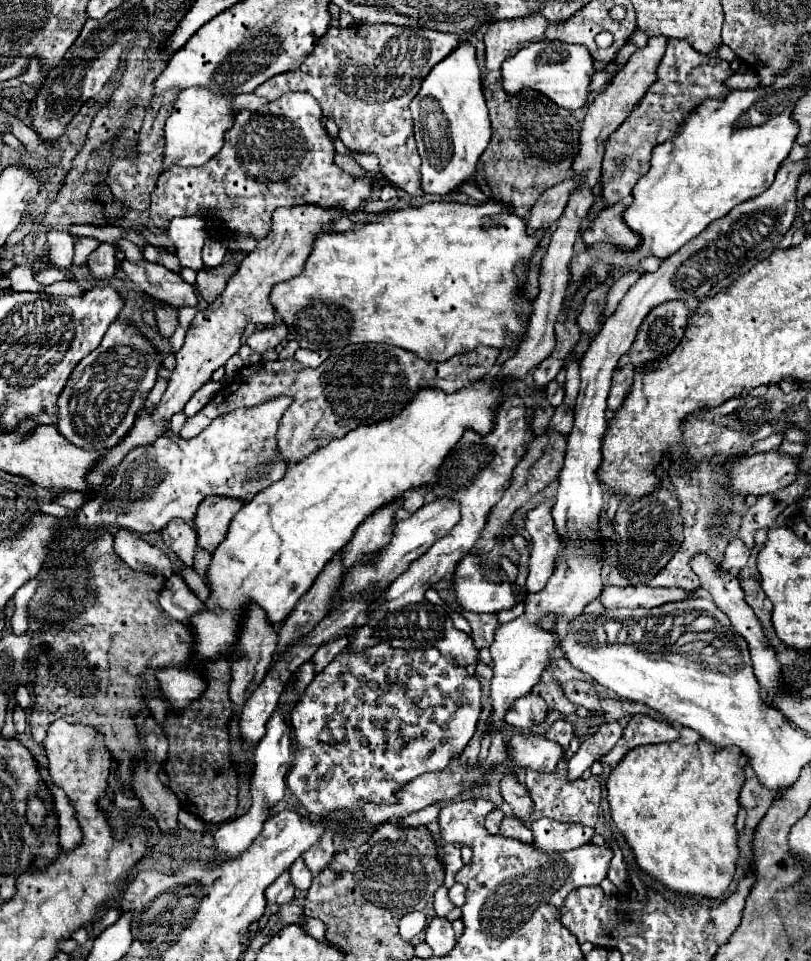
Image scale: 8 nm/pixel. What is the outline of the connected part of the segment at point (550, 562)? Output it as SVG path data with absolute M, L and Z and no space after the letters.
M544 502L538 508L528 512L526 518L526 530L532 536L532 548L530 548L530 562L528 562L528 580L526 588L528 592L540 592L548 578L554 572L554 560L558 554L558 532L554 528L554 520L550 514L552 504Z

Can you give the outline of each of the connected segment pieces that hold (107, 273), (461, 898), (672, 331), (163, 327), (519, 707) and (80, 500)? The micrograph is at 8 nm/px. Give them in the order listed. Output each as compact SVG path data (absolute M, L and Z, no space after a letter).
M100 244L88 256L88 268L94 278L110 278L116 274L116 246Z
M454 884L448 890L448 896L454 906L463 906L464 902L466 902L466 888L462 884Z
M670 300L652 308L642 320L632 348L620 358L618 366L640 366L670 354L684 336L688 316L690 312L682 300Z
M156 304L156 324L158 324L160 334L172 336L174 330L178 328L178 312L170 306Z
M530 692L528 696L522 696L520 700L516 700L516 704L508 710L504 720L506 720L506 724L510 724L518 730L528 730L534 724L544 722L546 716L548 716L548 706L546 706L544 698Z
M66 492L66 494L62 494L56 502L58 504L62 504L62 506L66 506L66 508L72 508L72 510L78 510L84 502L86 502L86 494L82 494L82 492Z

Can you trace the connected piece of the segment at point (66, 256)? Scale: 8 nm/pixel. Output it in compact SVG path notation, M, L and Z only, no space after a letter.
M50 230L48 232L48 256L56 268L70 268L74 256L74 240L68 232Z

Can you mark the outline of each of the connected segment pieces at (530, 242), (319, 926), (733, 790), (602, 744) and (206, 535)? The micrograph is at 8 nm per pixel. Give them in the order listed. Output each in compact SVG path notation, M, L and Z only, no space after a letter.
M432 202L432 204L424 204L424 206L406 206L406 208L398 208L398 210L390 210L384 216L376 216L372 222L348 230L348 232L338 232L338 234L320 234L316 236L314 244L312 244L312 252L308 256L308 262L304 264L302 272L298 276L294 276L288 282L280 282L272 288L270 292L270 302L274 306L274 310L282 316L284 324L288 326L288 332L292 334L292 338L300 344L300 348L304 350L332 350L332 348L342 348L348 344L368 344L368 342L384 342L388 346L398 346L404 350L410 350L414 354L418 354L424 360L432 360L432 362L444 362L448 358L452 358L454 354L460 352L468 352L474 350L478 344L484 346L494 346L494 348L518 348L518 344L524 340L526 334L526 324L528 324L528 316L532 312L530 302L524 298L524 290L518 288L518 280L514 274L514 266L518 260L528 260L534 256L534 252L540 248L540 240L544 238L544 230L528 236L526 234L526 220L518 218L516 214L506 212L500 204L496 202L484 202L480 206L464 206L464 204L442 204L442 202Z
M306 918L306 928L308 928L308 932L316 938L316 940L320 940L320 942L324 942L326 938L324 938L324 924L320 922L320 920L316 920L316 918Z
M706 740L696 744L666 742L632 748L632 752L628 752L628 756L624 756L606 778L612 820L630 844L636 864L654 880L676 892L710 898L720 898L734 878L738 860L738 834L734 822L740 810L738 794L742 784L744 770L740 748L712 748Z
M618 722L602 724L590 738L586 738L578 752L568 760L568 780L578 780L586 768L600 760L622 736L622 726Z
M226 496L204 498L194 518L198 532L198 546L212 554L216 546L226 538L228 524L242 506L244 506L242 500L232 500Z

